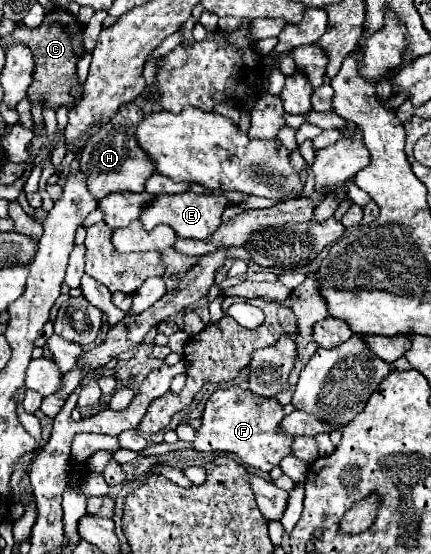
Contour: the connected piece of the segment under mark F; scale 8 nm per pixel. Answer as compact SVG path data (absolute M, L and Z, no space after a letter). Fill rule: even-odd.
M237 385L217 389L205 405L201 427L197 429L195 439L193 439L193 449L235 453L247 467L269 473L275 465L279 465L281 457L291 453L293 439L277 433L277 427L283 415L285 415L283 407L277 403L277 399L255 395Z

